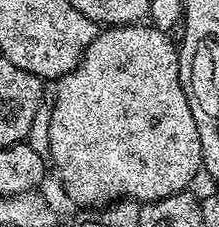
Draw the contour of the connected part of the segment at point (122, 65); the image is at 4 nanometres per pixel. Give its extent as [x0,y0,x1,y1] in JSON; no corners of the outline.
[48,24,202,208]

